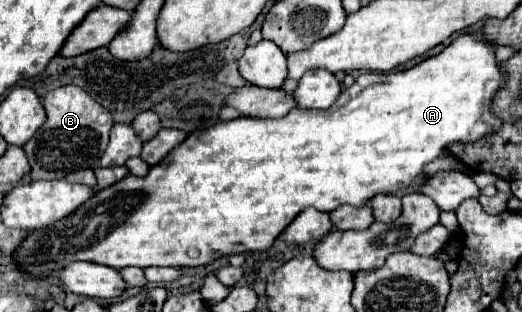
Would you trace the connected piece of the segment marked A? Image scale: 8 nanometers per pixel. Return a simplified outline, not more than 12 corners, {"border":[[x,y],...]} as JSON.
{"border":[[463,33],[325,111],[237,117],[17,261],[197,267],[501,129]]}

